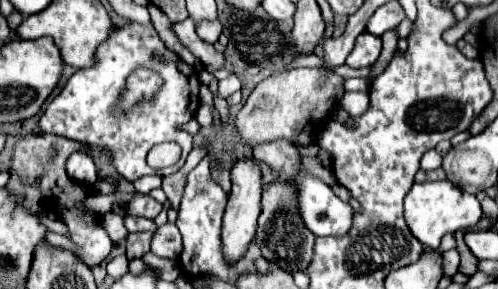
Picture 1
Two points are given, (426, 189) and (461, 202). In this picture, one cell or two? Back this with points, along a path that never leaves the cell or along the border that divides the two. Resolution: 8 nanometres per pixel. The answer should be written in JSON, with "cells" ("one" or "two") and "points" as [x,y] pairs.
{"cells":"one","points":[[444,206],[462,206]]}

